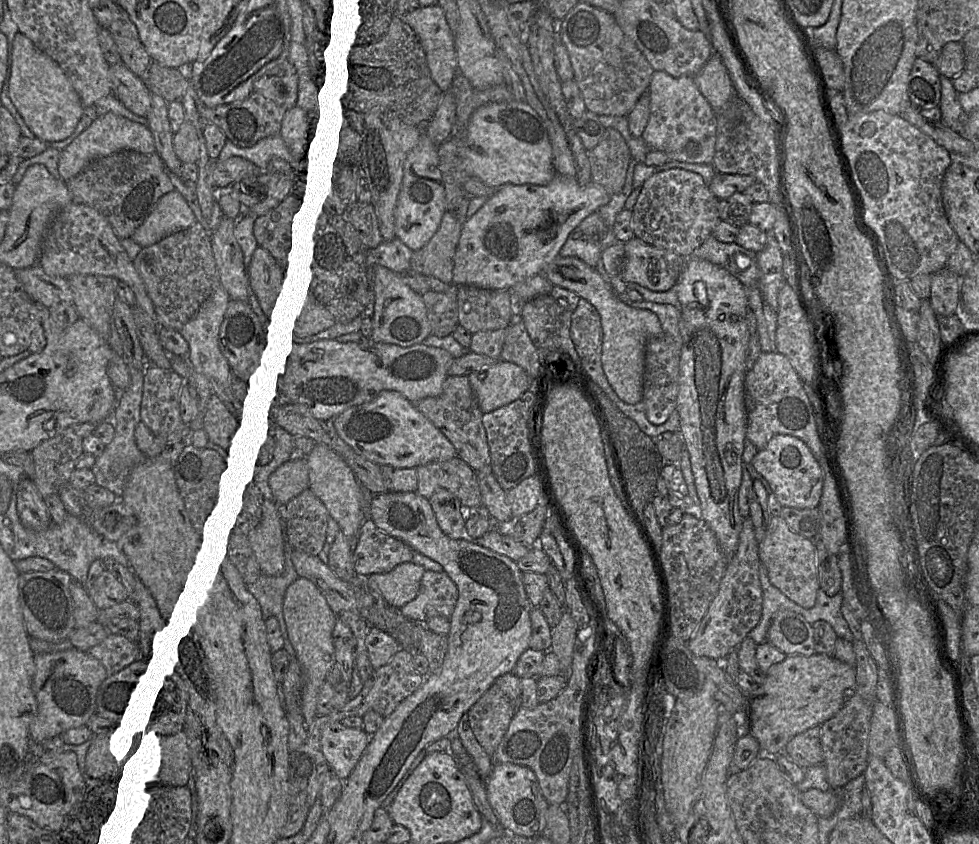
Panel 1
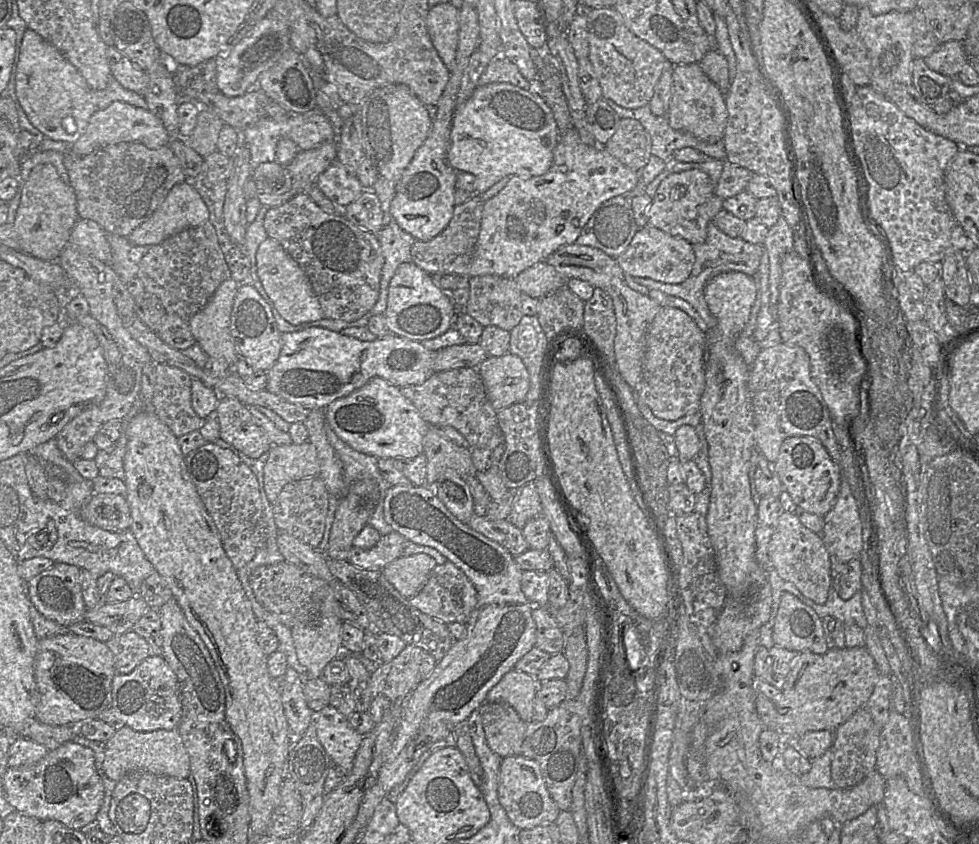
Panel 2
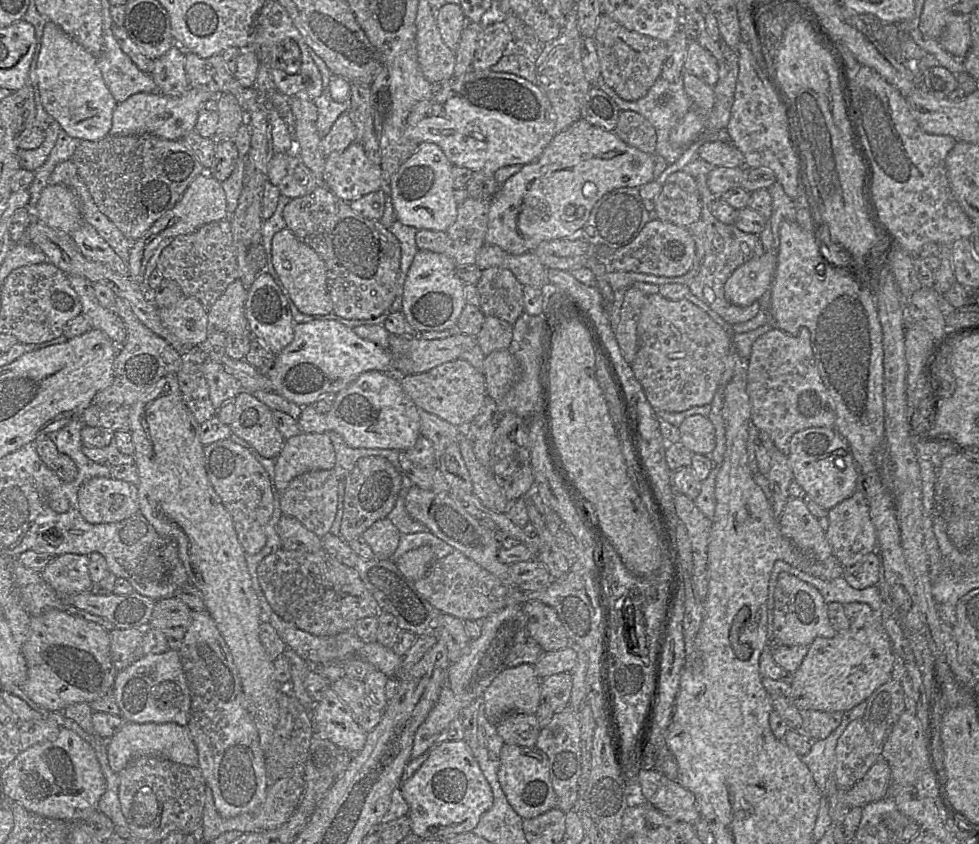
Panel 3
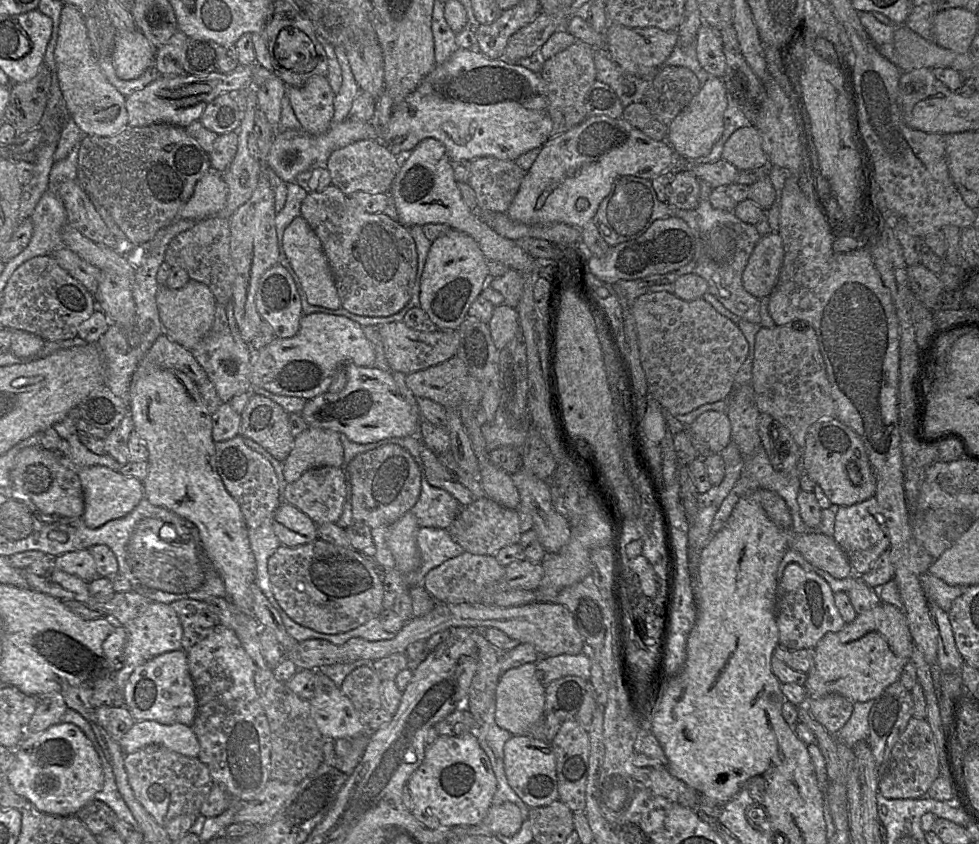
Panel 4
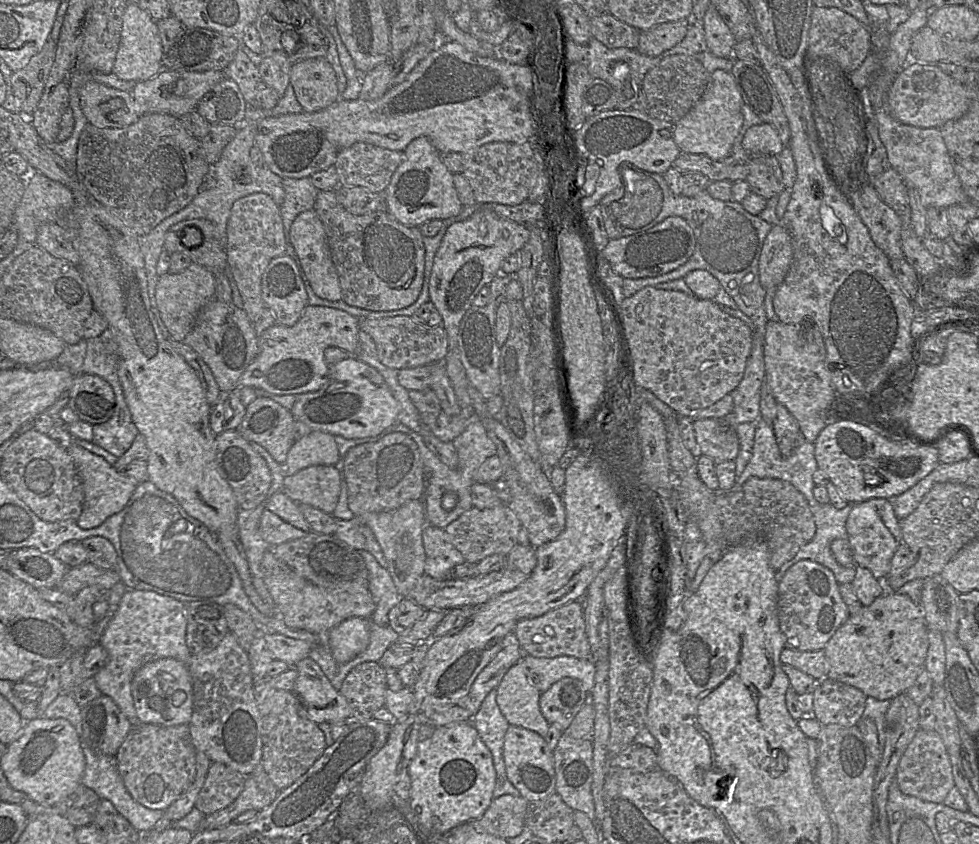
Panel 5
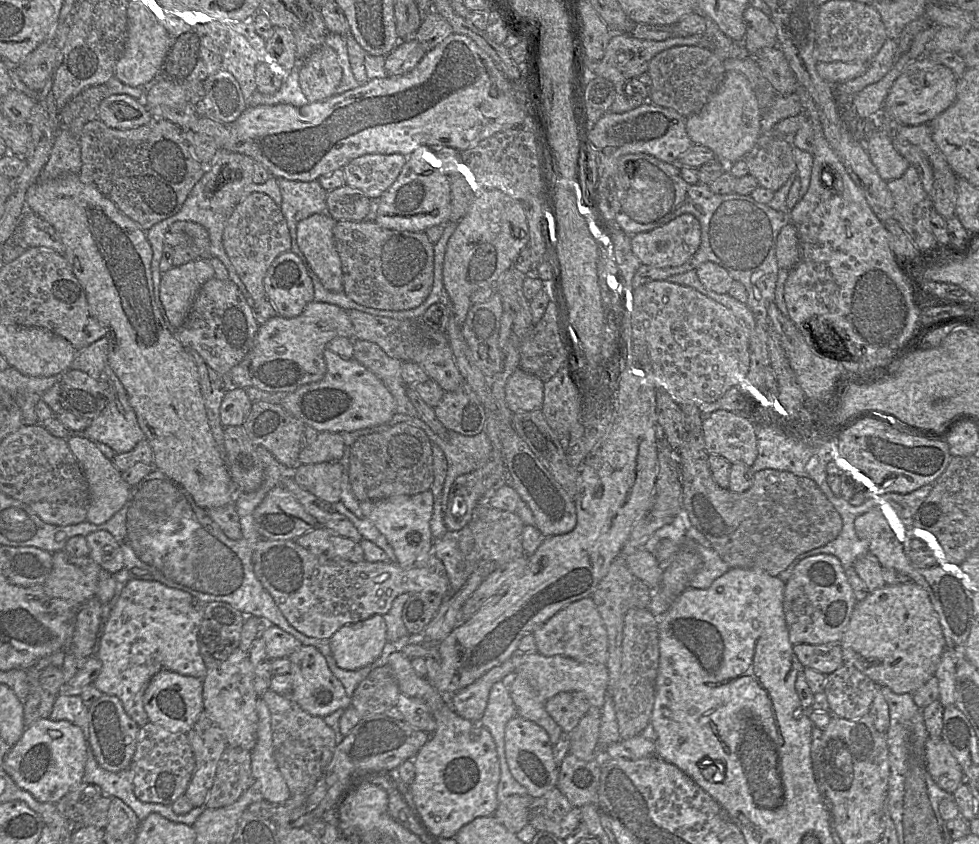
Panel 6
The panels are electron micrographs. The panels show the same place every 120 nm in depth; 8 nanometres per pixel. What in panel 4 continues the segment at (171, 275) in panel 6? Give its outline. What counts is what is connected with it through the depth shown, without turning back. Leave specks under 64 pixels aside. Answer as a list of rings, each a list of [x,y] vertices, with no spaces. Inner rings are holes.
[[[189,280],[184,287],[175,290],[159,286],[155,302],[163,335],[187,350],[192,350],[212,328],[216,300],[203,283]]]

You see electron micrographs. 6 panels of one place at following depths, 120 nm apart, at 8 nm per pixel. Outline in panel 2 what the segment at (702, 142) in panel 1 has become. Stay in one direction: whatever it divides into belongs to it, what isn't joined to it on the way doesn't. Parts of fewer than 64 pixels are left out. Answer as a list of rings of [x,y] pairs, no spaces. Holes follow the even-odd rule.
[[[698,63],[674,65],[671,100],[667,110],[671,128],[706,140],[722,139],[727,120],[724,93],[703,73]]]

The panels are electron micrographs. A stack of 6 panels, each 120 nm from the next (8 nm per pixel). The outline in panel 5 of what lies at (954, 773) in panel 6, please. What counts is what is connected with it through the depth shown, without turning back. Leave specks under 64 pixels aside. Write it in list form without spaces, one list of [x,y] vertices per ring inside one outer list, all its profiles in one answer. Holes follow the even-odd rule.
[[[919,729],[903,753],[894,779],[906,795],[921,800],[941,803],[955,786],[949,755],[942,738],[935,730]]]

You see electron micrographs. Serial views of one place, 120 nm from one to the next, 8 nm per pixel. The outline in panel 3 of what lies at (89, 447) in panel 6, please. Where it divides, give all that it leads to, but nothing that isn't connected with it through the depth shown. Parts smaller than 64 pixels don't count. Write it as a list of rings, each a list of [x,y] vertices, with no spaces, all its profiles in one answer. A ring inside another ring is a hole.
[[[94,477],[78,490],[77,507],[90,524],[120,522],[139,511],[135,484],[110,477]]]

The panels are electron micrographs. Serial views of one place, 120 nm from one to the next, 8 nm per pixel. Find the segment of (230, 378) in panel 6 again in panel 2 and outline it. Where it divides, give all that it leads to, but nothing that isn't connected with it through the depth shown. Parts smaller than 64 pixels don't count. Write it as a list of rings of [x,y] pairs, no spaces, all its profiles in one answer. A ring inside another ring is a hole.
[[[311,327],[296,332],[281,334],[280,355],[267,371],[266,389],[291,403],[306,409],[325,409],[334,400],[351,394],[365,385],[371,378],[379,377],[402,388],[419,385],[433,372],[434,352],[426,349],[419,341],[388,334],[373,341],[361,341],[322,327]]]

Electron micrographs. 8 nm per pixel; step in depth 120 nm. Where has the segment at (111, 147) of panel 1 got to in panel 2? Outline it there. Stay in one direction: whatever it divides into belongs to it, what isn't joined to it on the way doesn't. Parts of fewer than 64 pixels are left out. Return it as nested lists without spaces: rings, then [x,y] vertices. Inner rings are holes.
[[[114,101],[105,109],[96,111],[90,118],[83,135],[70,145],[70,152],[84,156],[108,145],[122,142],[138,142],[149,149],[169,146],[171,137],[162,121],[148,109],[133,106],[126,102]]]

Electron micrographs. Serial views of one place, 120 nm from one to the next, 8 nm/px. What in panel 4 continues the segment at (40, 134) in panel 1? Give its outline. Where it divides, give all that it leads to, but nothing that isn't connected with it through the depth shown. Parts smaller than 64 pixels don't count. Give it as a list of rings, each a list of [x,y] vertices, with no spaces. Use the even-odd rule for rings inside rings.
[[[65,5],[61,11],[54,61],[54,75],[69,117],[77,124],[83,135],[109,137],[127,128],[126,97],[107,81],[101,71],[91,49],[86,17],[74,5]]]

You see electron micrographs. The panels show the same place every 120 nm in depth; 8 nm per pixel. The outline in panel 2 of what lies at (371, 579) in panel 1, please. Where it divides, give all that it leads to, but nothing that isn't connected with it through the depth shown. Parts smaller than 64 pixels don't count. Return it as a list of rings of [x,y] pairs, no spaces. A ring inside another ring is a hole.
[[[417,553],[396,558],[382,572],[403,597],[410,599],[423,588],[436,565],[436,561],[429,555]]]

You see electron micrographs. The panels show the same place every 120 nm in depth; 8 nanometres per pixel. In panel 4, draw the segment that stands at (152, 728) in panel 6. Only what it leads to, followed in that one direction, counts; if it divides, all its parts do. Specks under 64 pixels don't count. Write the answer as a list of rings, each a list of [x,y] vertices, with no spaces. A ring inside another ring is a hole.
[[[151,744],[125,754],[124,767],[136,800],[162,827],[179,815],[198,816],[213,786],[208,768],[197,757],[187,757],[161,745]]]

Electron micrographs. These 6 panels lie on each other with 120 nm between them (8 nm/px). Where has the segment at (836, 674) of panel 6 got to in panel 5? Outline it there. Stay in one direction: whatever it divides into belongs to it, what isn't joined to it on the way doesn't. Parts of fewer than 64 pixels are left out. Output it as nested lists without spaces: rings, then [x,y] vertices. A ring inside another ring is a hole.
[[[823,678],[813,693],[813,709],[810,715],[823,726],[839,724],[851,727],[862,718],[867,696],[858,688]]]

